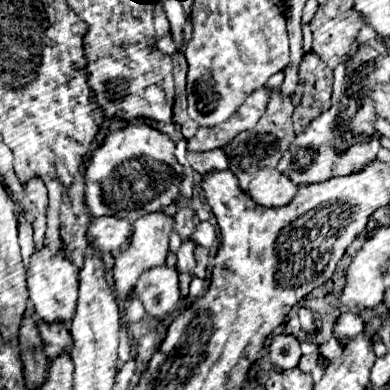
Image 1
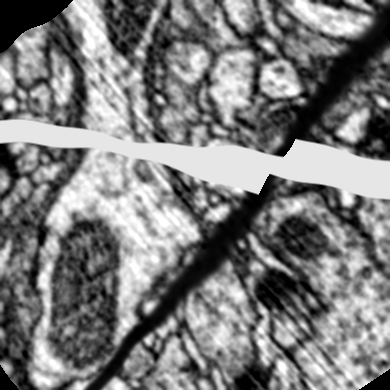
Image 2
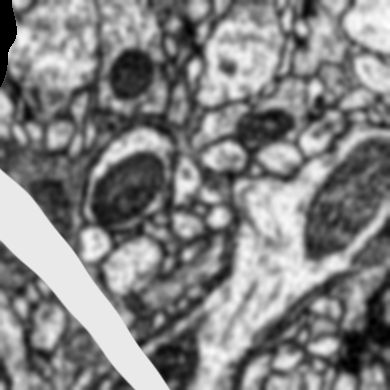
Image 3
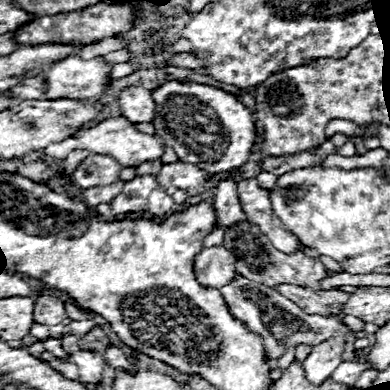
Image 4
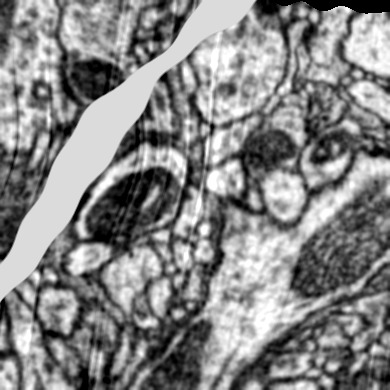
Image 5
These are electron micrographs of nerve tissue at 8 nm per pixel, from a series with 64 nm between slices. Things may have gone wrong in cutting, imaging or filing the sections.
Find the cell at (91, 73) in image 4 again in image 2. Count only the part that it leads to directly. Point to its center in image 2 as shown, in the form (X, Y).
(241, 15)

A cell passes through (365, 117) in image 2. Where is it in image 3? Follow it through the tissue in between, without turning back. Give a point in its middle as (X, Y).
(36, 131)

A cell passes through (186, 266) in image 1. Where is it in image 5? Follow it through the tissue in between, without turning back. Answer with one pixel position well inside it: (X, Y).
(184, 260)

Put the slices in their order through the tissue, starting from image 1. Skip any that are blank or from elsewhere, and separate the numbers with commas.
1, 4, 5, 3, 2

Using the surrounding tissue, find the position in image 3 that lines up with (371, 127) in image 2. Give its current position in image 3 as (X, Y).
(40, 111)

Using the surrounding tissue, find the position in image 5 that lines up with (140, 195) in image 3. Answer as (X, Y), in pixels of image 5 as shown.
(142, 211)

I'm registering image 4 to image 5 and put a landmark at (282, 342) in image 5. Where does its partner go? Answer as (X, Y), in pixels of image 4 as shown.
(72, 301)

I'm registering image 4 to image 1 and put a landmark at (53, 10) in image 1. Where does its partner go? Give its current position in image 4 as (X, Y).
(349, 25)

